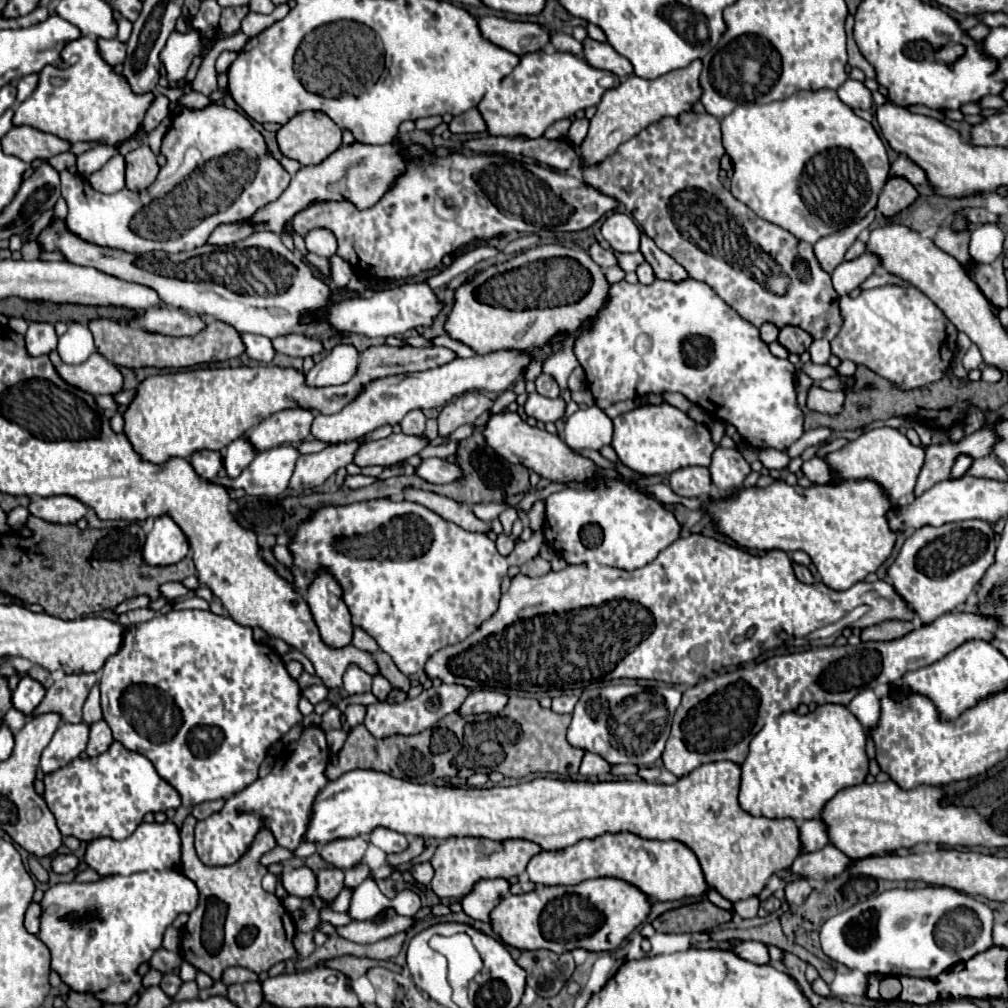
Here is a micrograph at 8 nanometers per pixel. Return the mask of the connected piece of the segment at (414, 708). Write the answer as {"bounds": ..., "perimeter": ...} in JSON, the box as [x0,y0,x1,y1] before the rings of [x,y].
{"bounds":[365,684,469,738],"perimeter":[[[441,684],[439,688],[429,688],[423,690],[417,698],[413,700],[403,700],[397,704],[389,704],[389,702],[377,702],[367,706],[367,716],[365,716],[365,728],[375,736],[375,738],[389,738],[395,734],[419,734],[427,728],[431,728],[437,720],[441,720],[443,716],[451,714],[457,710],[457,706],[461,706],[461,702],[467,698],[469,690],[465,690],[465,686],[457,686],[457,684]]]}

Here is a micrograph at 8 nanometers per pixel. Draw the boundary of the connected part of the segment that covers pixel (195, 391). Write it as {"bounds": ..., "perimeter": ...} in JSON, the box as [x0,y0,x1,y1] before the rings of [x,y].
{"bounds":[125,346,457,462],"perimeter":[[[369,346],[359,354],[359,366],[353,378],[347,384],[339,386],[323,386],[315,388],[305,382],[305,374],[295,368],[279,368],[279,366],[257,366],[257,368],[199,368],[199,370],[187,370],[187,372],[173,372],[173,374],[159,374],[145,378],[139,388],[135,400],[129,404],[125,412],[125,434],[133,442],[133,448],[141,454],[141,458],[149,462],[165,462],[173,456],[189,458],[191,454],[199,450],[223,450],[233,440],[241,438],[251,426],[257,426],[261,420],[269,418],[275,412],[287,410],[287,408],[307,408],[321,414],[335,414],[345,404],[355,400],[355,396],[371,384],[375,378],[395,376],[395,374],[411,374],[411,372],[423,372],[437,366],[443,366],[451,360],[455,360],[457,354],[449,348],[439,346],[427,346],[427,348],[415,348],[415,346]]]}

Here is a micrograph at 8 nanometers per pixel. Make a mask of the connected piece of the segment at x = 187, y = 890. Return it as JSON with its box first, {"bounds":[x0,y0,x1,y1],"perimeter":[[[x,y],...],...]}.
{"bounds":[41,872,197,994],"perimeter":[[[133,872],[105,876],[99,882],[69,882],[55,884],[45,894],[41,904],[41,942],[51,952],[51,970],[55,970],[61,980],[75,992],[95,994],[105,990],[113,982],[123,982],[131,978],[141,964],[149,962],[155,950],[161,948],[165,930],[183,912],[193,912],[197,906],[197,886],[181,872]]]}

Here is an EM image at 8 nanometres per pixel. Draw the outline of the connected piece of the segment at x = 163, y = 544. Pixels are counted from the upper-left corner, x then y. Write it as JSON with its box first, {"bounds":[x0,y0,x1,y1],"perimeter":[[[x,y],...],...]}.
{"bounds":[141,516,189,566],"perimeter":[[[169,516],[157,518],[141,552],[143,562],[149,566],[171,566],[181,562],[187,554],[189,542],[181,528]]]}

